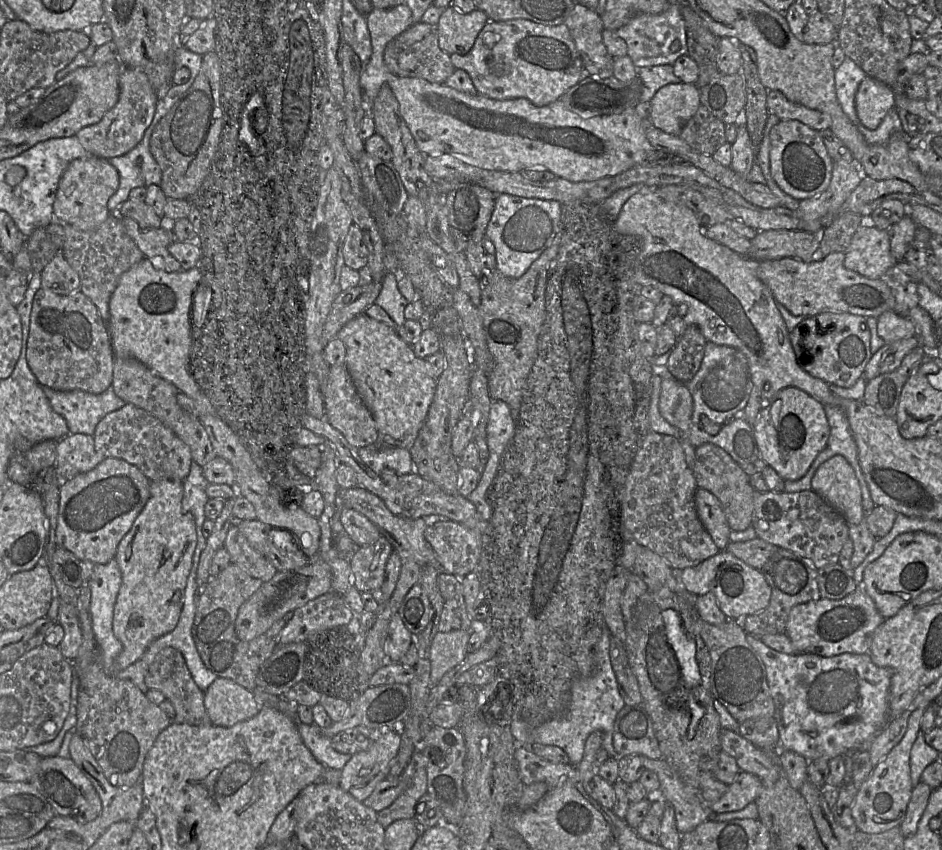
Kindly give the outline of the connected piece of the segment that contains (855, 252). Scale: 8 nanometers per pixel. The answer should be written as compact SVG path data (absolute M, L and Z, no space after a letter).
M866 221L860 226L845 252L844 266L869 279L885 278L887 271L897 263L890 251L890 239L887 230L881 230Z

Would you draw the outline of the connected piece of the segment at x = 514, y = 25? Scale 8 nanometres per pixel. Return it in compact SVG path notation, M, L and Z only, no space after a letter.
M525 19L489 21L464 55L451 54L456 69L464 70L479 95L494 100L525 98L535 106L559 100L569 88L588 77L567 26L546 26Z

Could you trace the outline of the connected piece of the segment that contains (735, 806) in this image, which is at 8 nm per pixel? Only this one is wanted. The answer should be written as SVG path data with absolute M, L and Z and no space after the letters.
M740 771L727 791L716 802L707 805L713 813L742 810L756 800L762 789L763 783L756 775Z

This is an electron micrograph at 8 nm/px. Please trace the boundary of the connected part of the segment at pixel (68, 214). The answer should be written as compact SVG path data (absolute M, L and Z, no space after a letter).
M96 156L73 160L58 184L53 204L54 220L82 231L98 228L112 214L108 209L108 200L118 187L119 173L109 160Z

